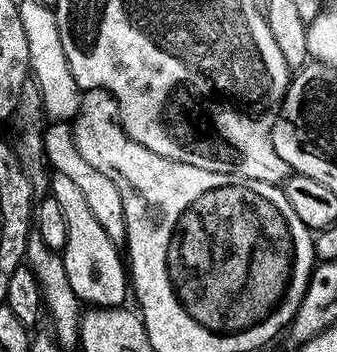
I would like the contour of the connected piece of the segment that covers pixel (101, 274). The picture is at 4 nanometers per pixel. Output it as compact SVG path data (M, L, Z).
M53 173L49 193L61 207L68 231L67 242L61 252L65 275L69 275L69 287L73 287L80 302L90 303L95 307L115 307L126 302L123 300L129 297L129 273L125 268L120 246L111 241L109 235L105 235L105 230L101 228L101 223L97 223L93 211L89 211L81 187L73 183L68 173Z

